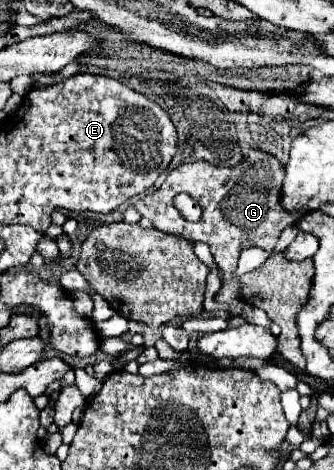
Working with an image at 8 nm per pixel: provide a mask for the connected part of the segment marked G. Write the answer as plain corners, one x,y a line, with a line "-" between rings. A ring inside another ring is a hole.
252,150
242,160
242,164
234,168
218,168
206,160
182,164
168,174
168,178
162,182
158,190
134,202
134,208
144,218
148,218
154,224
154,228
162,232
174,232
192,242
208,244
224,276
222,288
218,290
218,294
214,294
214,302
236,304
236,302
242,302
240,298
242,284
238,282
236,266
238,266
238,254
244,242
250,240
254,246
266,252
272,252
282,230
288,226
294,226
302,218
302,212
288,212
280,208
282,182
284,182
284,164
280,164
276,156
264,150
-
182,192
192,196
202,208
202,216
198,222
186,220
176,210
174,198

